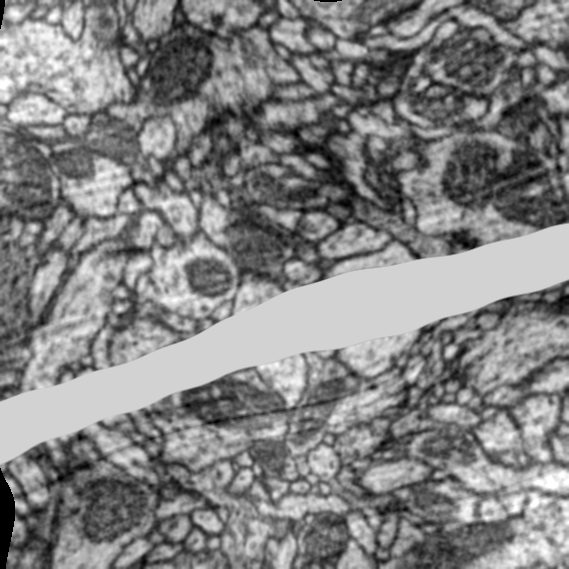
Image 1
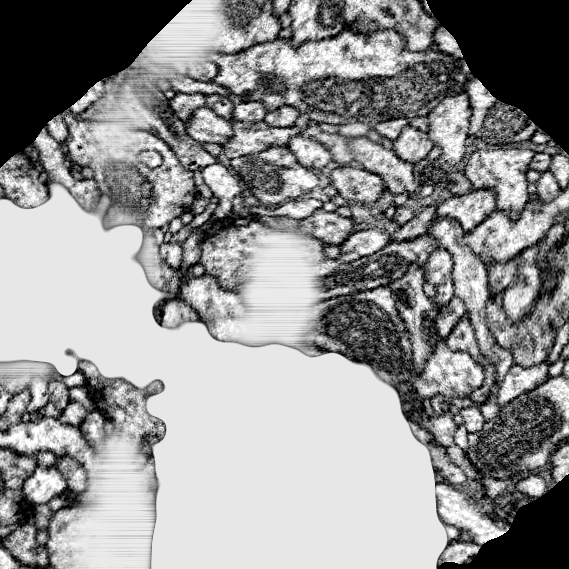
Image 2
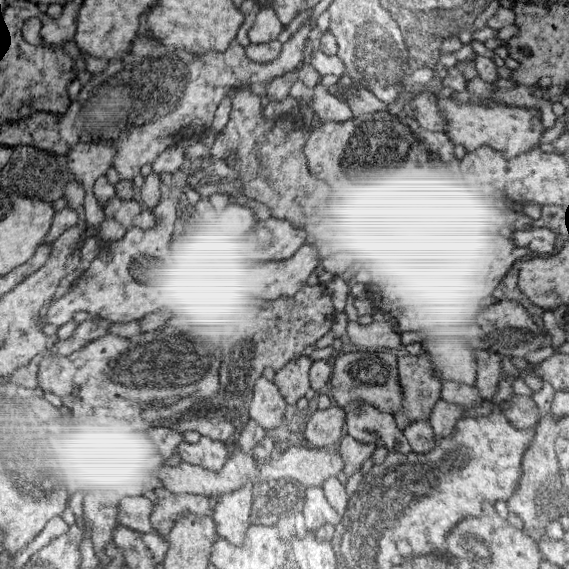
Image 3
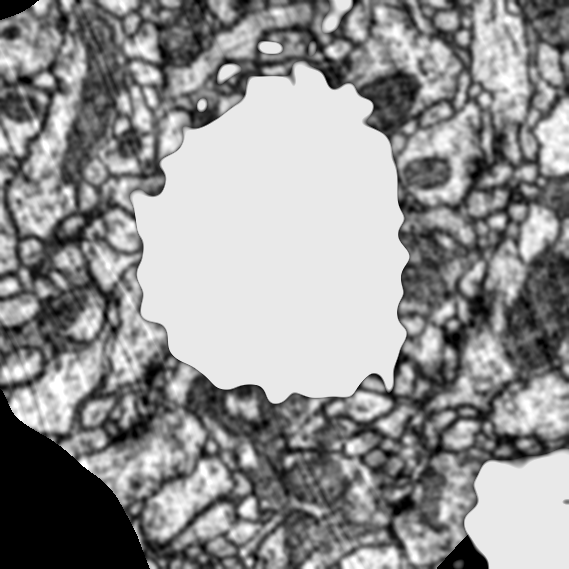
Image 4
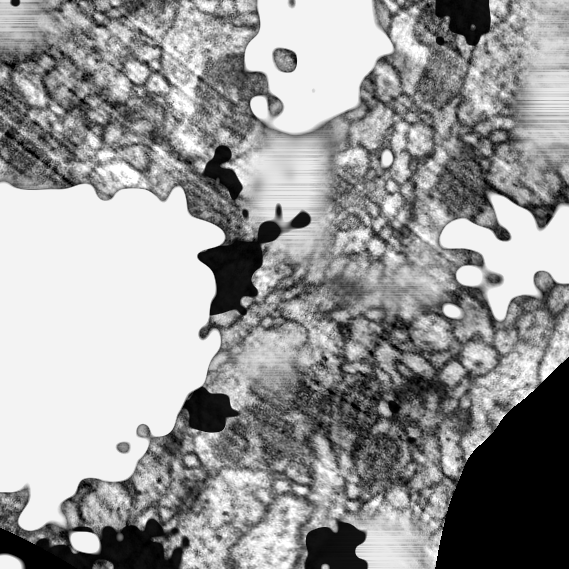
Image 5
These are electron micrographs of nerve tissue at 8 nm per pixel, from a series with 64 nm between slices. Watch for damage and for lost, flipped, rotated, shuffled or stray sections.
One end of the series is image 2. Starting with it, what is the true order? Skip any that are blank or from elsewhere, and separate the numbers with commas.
2, 3, 4, 1, 5

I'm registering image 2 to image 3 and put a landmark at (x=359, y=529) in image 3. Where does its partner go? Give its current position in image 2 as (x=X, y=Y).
(x=396, y=97)

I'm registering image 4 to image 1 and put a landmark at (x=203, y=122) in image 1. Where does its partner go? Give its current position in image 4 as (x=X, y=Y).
(x=495, y=294)

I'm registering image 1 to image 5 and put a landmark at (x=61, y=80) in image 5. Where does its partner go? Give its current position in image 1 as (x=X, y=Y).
(x=276, y=530)

